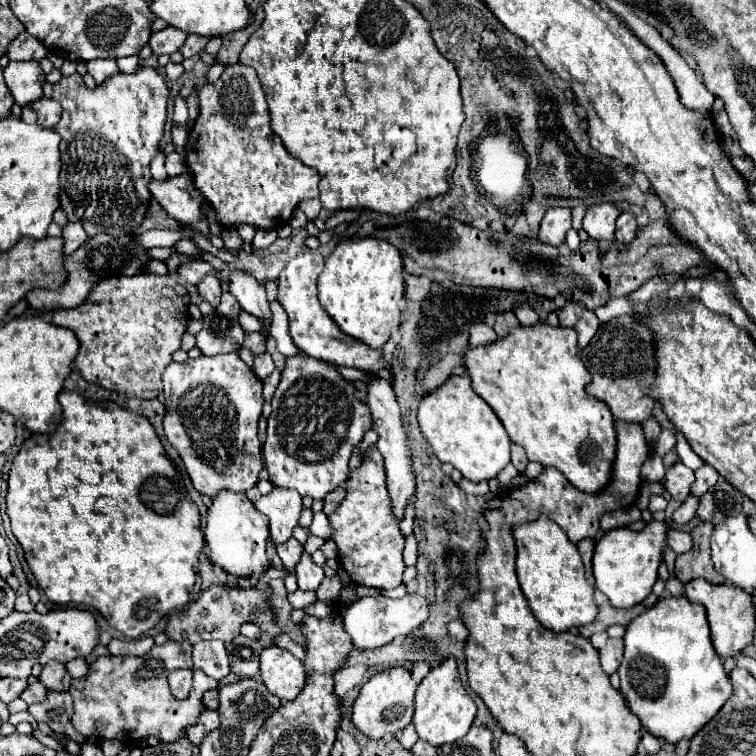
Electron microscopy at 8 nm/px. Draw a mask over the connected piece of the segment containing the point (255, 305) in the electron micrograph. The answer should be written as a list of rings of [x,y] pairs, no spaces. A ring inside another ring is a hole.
[[[233,269],[229,275],[229,293],[239,301],[243,311],[249,311],[265,321],[265,335],[269,335],[271,311],[265,297],[265,287],[249,273]]]

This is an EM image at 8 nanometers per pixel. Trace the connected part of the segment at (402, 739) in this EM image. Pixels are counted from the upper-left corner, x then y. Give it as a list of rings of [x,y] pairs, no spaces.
[[[413,725],[405,727],[405,729],[401,731],[401,735],[399,735],[399,743],[401,743],[405,749],[411,749],[411,747],[413,747],[413,743],[415,743],[417,739],[419,739],[419,737],[417,737],[417,733],[415,733],[415,727],[413,727]]]

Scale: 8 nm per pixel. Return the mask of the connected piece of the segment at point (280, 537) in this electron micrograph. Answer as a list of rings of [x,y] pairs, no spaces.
[[[273,487],[273,491],[265,497],[261,497],[255,507],[269,517],[269,529],[273,541],[285,543],[293,527],[299,523],[301,511],[303,511],[303,499],[297,495],[297,491],[285,491],[279,487]]]

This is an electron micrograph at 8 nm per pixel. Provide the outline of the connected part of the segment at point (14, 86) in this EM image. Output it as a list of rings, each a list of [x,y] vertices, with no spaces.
[[[11,61],[5,67],[5,83],[13,93],[15,103],[25,107],[43,97],[45,73],[41,71],[37,61],[25,61],[25,63]]]

